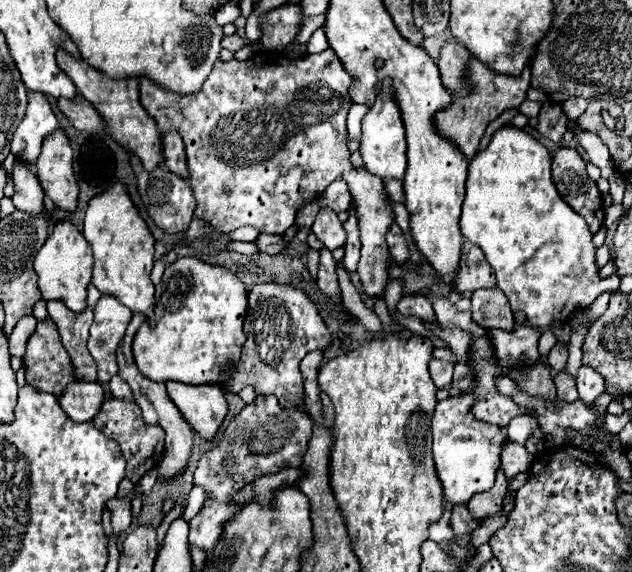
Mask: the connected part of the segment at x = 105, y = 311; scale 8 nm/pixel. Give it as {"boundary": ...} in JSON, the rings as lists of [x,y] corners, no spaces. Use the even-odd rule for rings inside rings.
{"boundary":[[[100,297],[94,305],[94,323],[90,329],[88,351],[98,365],[98,381],[106,385],[118,373],[116,349],[132,319],[132,311],[124,311],[116,299]]]}

